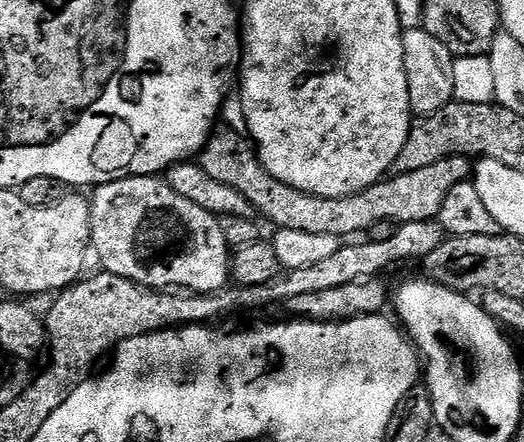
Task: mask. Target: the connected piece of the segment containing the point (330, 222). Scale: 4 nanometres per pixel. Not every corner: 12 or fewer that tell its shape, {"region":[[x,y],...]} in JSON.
{"region":[[218,123],[199,153],[274,229],[353,238],[375,222],[437,220],[468,156],[323,198],[279,182]]}

